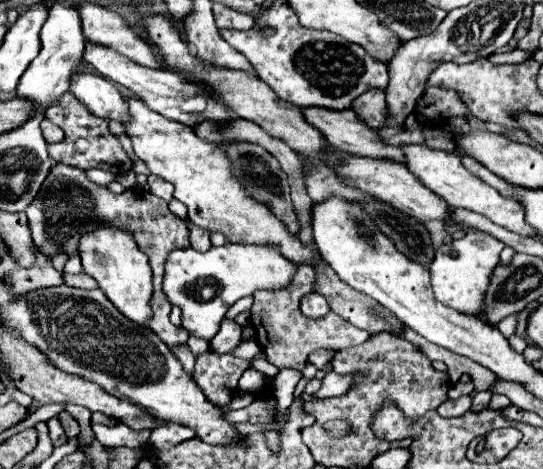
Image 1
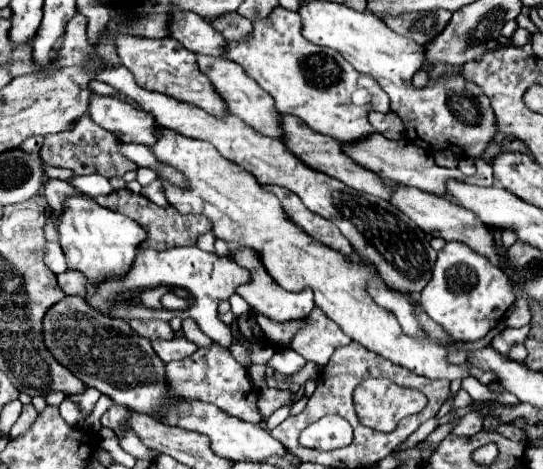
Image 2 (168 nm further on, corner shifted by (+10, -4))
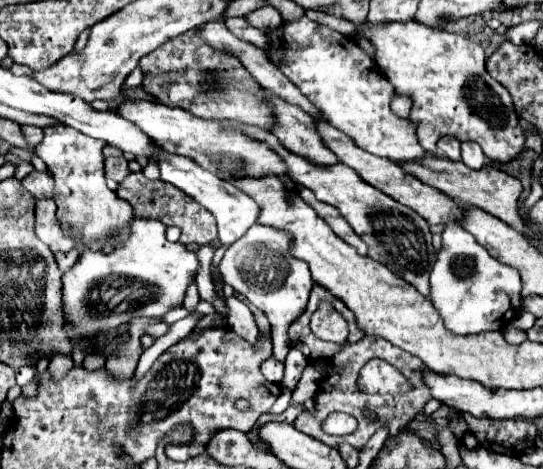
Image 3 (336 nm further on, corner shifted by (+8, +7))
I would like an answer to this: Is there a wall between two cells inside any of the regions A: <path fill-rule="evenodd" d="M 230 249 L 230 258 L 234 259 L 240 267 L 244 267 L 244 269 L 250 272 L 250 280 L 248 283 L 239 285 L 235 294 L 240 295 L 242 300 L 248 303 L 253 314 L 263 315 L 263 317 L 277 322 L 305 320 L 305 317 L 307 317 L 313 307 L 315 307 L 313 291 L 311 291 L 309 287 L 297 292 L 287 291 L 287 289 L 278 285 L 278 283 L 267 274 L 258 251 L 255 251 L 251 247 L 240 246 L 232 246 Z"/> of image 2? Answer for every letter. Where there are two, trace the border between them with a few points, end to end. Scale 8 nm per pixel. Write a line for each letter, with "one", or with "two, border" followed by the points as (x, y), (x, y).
A: one

